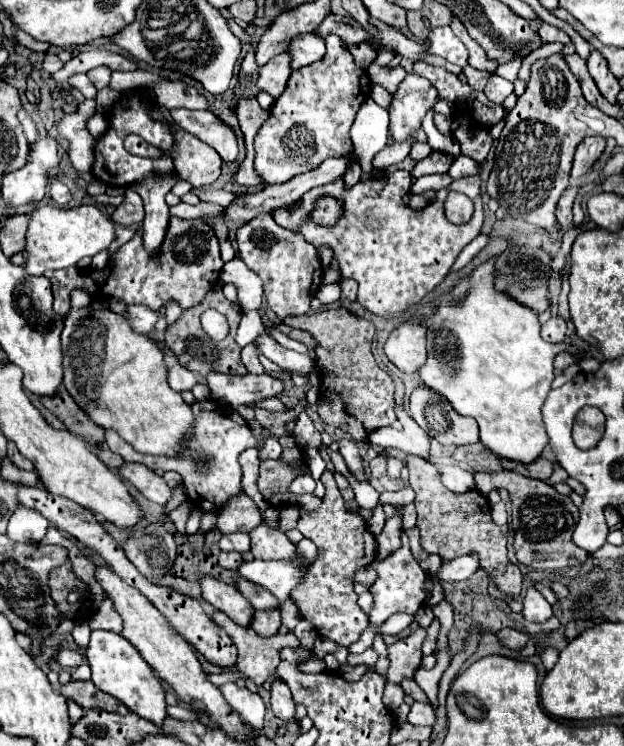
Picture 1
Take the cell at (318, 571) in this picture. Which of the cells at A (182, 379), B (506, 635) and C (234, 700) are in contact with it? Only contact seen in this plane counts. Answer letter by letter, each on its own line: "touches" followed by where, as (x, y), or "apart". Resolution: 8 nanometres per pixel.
A: apart
B: apart
C: apart

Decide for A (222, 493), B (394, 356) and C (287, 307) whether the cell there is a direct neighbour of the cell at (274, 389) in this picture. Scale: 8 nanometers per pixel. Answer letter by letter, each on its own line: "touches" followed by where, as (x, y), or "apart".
A: touches (222, 403)
B: apart
C: apart

